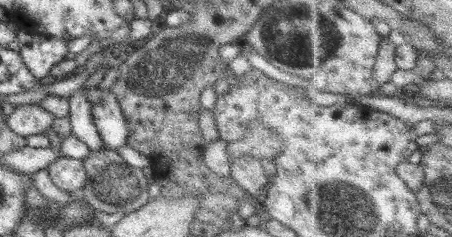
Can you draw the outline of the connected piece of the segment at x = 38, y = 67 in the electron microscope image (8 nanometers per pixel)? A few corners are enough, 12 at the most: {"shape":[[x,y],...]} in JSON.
{"shape":[[17,30],[22,63],[34,79],[68,53],[66,41]]}

